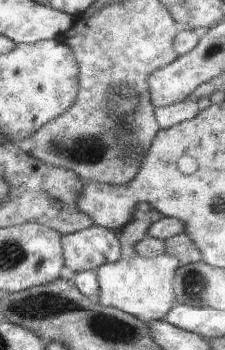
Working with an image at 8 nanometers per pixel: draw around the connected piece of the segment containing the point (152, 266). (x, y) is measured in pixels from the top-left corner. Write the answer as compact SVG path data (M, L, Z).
M168 254L146 258L140 255L130 260L120 259L115 263L106 263L95 269L99 284L99 303L105 307L114 307L131 314L141 321L165 321L166 314L175 305L172 283L179 262Z

